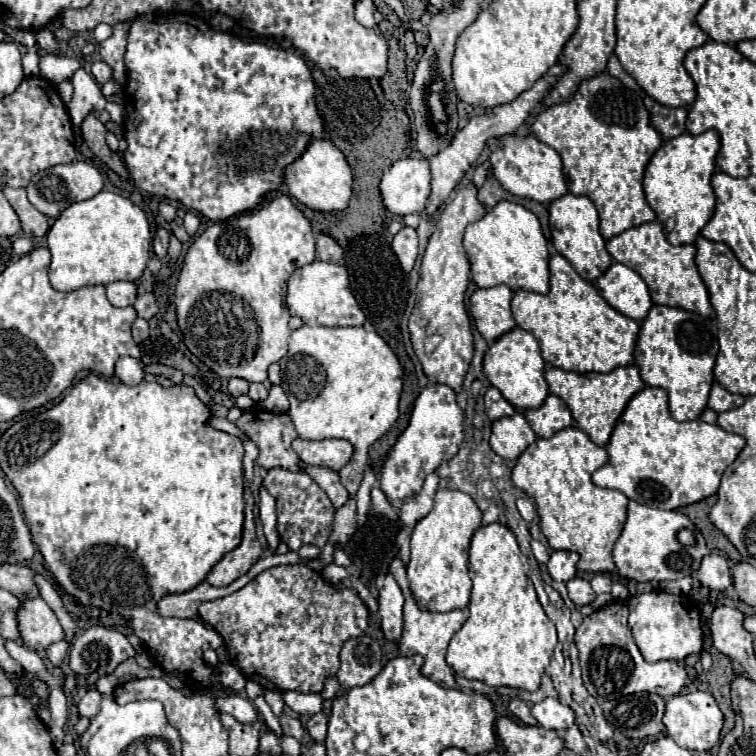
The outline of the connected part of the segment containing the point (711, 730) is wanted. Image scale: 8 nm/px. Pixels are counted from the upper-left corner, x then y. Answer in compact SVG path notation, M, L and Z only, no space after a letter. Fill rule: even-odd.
M690 692L690 694L676 694L666 702L664 712L664 726L668 734L674 738L674 742L682 748L688 748L692 752L708 752L712 750L722 732L722 712L708 692Z

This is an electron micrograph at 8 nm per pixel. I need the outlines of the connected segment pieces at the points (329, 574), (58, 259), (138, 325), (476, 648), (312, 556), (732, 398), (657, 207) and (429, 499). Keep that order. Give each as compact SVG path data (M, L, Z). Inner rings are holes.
M330 562L330 564L326 564L326 566L322 568L322 576L324 576L326 580L330 580L330 582L342 582L342 580L348 576L348 572L346 572L344 566L338 566L338 564Z
M98 192L96 196L68 206L54 222L46 234L48 250L52 254L50 264L50 284L60 292L72 292L90 284L110 284L116 280L138 280L144 274L144 268L150 260L152 248L152 226L144 210L132 204L128 198L114 192Z
M136 318L136 322L132 324L132 336L138 344L144 342L148 338L148 322L142 320L142 318Z
M490 524L482 526L472 536L470 546L470 580L472 596L468 602L468 620L454 634L448 646L446 662L462 678L480 680L488 686L510 686L534 692L540 686L540 678L550 664L552 650L556 646L556 627L554 622L544 614L538 596L534 592L532 580L528 578L530 566L527 556L518 548L516 536L508 526Z
M304 544L304 546L300 546L300 550L298 550L298 556L300 556L302 560L318 560L320 554L322 554L322 548L318 548L318 546L314 546L314 544Z
M718 382L712 384L712 390L710 390L710 400L708 400L708 408L712 408L714 412L726 412L730 408L738 408L744 404L744 396L740 394L732 394L728 390L724 390Z
M714 130L704 134L680 134L668 142L664 142L652 160L646 166L644 174L644 194L650 208L656 212L658 220L666 230L666 238L670 244L694 244L700 230L714 214L716 196L710 186L716 154L720 148L720 136Z
M432 472L426 476L422 490L416 496L410 496L404 500L402 508L400 508L400 520L404 526L414 526L420 518L424 518L430 510L432 510L432 502L434 502L434 494L438 490L438 474Z

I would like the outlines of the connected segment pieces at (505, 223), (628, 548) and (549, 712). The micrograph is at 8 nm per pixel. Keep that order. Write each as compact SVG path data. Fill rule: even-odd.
M498 202L482 220L470 224L464 232L464 248L472 260L472 280L480 288L506 284L512 292L528 290L546 294L550 290L548 246L538 218L520 204Z
M634 500L628 502L628 520L624 530L614 546L614 564L618 574L636 580L636 582L664 582L664 580L678 580L684 576L696 576L700 562L710 550L704 544L704 536L700 530L680 512L676 510L660 510L638 504ZM680 530L690 530L694 536L692 544L682 544L678 540Z
M544 698L532 706L532 716L542 728L568 730L574 724L574 710L562 704L558 698Z

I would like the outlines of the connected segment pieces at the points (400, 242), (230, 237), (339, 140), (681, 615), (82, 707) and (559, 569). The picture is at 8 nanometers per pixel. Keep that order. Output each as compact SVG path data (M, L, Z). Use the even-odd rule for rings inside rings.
M404 226L392 240L392 250L396 252L402 270L408 274L416 262L418 256L418 236L414 228Z
M274 194L252 212L232 216L206 228L184 256L184 266L174 292L178 326L188 350L222 378L238 376L248 382L264 382L268 366L280 362L288 354L288 338L292 330L288 326L290 312L284 306L284 286L296 268L310 264L314 258L316 238L310 222L284 194Z
M384 32L384 36L390 42L388 50L388 74L380 80L380 90L374 90L368 80L352 78L342 80L338 76L326 76L322 70L312 70L312 76L316 80L316 102L320 116L324 114L324 130L330 136L330 140L342 150L346 156L346 162L350 164L354 172L354 188L352 198L346 210L332 212L330 218L320 212L310 212L310 220L316 232L324 232L334 236L336 240L356 238L362 234L376 234L386 218L386 206L382 202L380 194L380 178L382 174L392 166L392 162L409 156L410 146L410 120L406 114L407 104L407 71L405 65L406 54L400 48L400 42L396 38L396 32Z
M652 590L646 594L630 596L628 600L628 626L634 642L648 662L658 660L684 660L686 656L700 654L702 650L702 628L697 605L686 596L674 596L664 590Z
M88 690L82 700L78 702L78 712L80 716L86 716L86 718L92 718L98 714L100 710L100 700L102 700L102 694L98 690Z
M556 550L556 552L550 554L550 560L546 564L548 566L548 574L556 582L568 582L576 574L576 562L578 562L578 554L576 552Z

